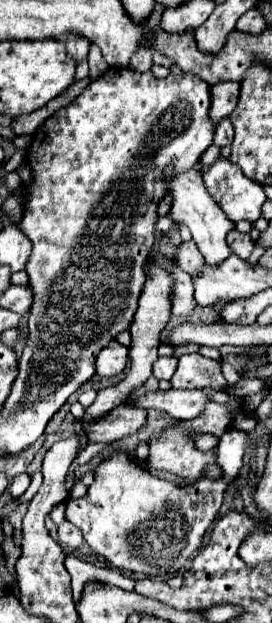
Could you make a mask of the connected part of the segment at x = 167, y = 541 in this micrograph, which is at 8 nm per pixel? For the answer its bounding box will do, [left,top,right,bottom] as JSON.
[66,429,251,577]

